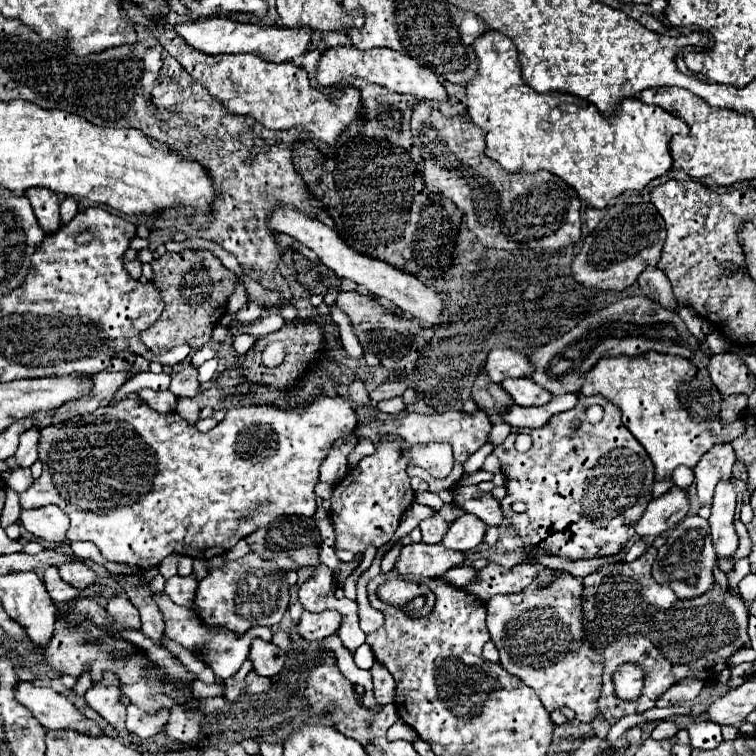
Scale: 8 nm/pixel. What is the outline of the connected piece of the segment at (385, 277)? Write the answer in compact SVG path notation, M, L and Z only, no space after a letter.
M278 207L278 211L270 211L270 229L294 237L298 243L312 249L320 257L320 261L328 269L332 269L340 279L352 279L354 283L358 283L366 291L374 293L376 297L384 297L384 299L392 301L404 313L410 313L412 317L424 321L426 327L450 323L450 319L442 319L442 311L444 311L442 297L434 289L430 289L426 283L422 283L420 279L414 279L412 275L408 275L384 261L378 261L378 259L372 259L366 255L358 255L352 247L348 247L344 243L344 239L334 229L326 227L324 223L320 223L316 219L306 217L300 211L294 211L294 207Z

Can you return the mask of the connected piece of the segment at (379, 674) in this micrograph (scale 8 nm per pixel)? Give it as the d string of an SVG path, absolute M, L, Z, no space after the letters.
M374 663L374 667L370 669L372 679L374 679L374 695L376 701L380 705L388 705L394 701L394 679L390 675L390 671L386 671L386 667L382 667L382 663Z

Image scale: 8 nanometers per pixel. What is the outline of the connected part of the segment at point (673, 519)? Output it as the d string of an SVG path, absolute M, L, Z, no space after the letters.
M672 487L666 495L656 497L648 503L646 513L636 523L636 533L640 537L658 537L674 529L690 511L688 493L680 487Z

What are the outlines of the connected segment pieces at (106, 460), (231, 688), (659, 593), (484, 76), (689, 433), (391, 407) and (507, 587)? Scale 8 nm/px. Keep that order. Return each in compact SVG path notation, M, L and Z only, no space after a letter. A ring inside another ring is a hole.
M324 397L324 399L316 399L314 403L310 403L308 407L296 407L296 409L272 409L272 407L258 407L258 409L250 409L250 415L246 413L246 417L250 417L248 423L240 421L236 415L228 415L224 419L224 431L222 437L220 433L216 433L216 453L214 453L214 437L210 437L210 441L202 441L202 453L200 447L188 447L188 423L186 419L182 419L176 411L170 411L170 415L162 415L154 409L150 409L146 403L142 403L140 399L124 399L116 405L110 407L100 407L84 417L74 417L66 423L60 425L52 425L52 427L44 427L40 431L40 461L44 463L44 471L42 475L32 483L32 487L28 487L22 495L20 495L20 505L22 509L34 509L34 507L44 507L44 505L58 505L72 521L68 539L70 541L92 541L102 555L108 561L116 561L116 563L124 563L124 565L132 565L132 567L158 567L160 561L168 555L188 555L194 559L212 559L218 555L224 555L226 551L230 551L240 539L244 539L246 535L258 531L258 527L266 527L270 525L276 517L282 515L304 515L304 517L312 517L316 513L316 493L314 487L318 483L318 467L320 463L326 459L326 453L330 451L330 447L334 445L336 439L350 435L356 429L356 413L352 411L350 403L344 401L342 397Z
M246 659L246 661L244 661L244 665L238 669L238 673L236 673L236 675L232 675L232 677L228 677L228 679L224 679L224 681L222 681L224 697L226 697L228 701L238 699L238 695L240 695L240 693L242 693L242 689L244 689L244 677L246 677L250 671L252 671L252 665L250 665L250 661Z
M650 547L640 559L632 563L604 563L600 569L584 577L584 627L588 631L590 643L594 649L598 649L604 659L604 683L602 683L602 693L600 693L600 713L608 723L616 723L618 719L634 713L642 713L646 709L652 709L658 701L658 697L670 689L674 683L686 679L686 677L696 677L702 681L716 679L720 671L728 667L728 657L732 657L738 649L748 647L748 609L742 597L732 593L730 589L722 591L718 583L706 595L700 595L698 599L678 599L674 591L662 583L654 583L652 579L652 563L656 557L656 549ZM622 663L638 663L646 671L644 679L644 689L642 697L636 701L622 701L614 695L614 685L612 685L612 675L618 665Z
M486 31L474 41L474 53L478 57L478 71L470 83L466 83L466 99L468 113L484 131L486 149L484 153L498 161L510 173L536 173L546 169L550 173L560 175L574 191L592 207L604 209L610 199L618 197L626 189L644 189L652 179L666 175L672 169L672 157L668 151L668 143L672 135L688 133L688 125L664 111L658 105L642 105L638 99L624 99L618 105L614 115L602 115L588 101L582 101L570 93L536 93L522 79L518 51L514 43L498 33Z
M648 351L646 355L618 355L618 357L604 357L600 359L586 375L582 385L582 395L602 395L616 403L622 409L622 423L628 427L628 431L642 443L642 447L648 451L654 467L656 467L656 479L670 479L672 471L678 465L696 467L696 463L702 459L702 455L716 443L728 443L734 441L742 431L746 429L746 421L740 419L736 423L724 423L718 419L720 411L720 393L714 387L710 375L706 369L694 367L684 357L674 355L662 355Z
M394 397L394 399L388 399L388 401L378 403L378 409L382 413L388 413L388 415L398 415L398 413L406 411L406 405L404 405L404 401L400 397Z
M488 563L484 569L480 569L480 581L466 587L468 593L476 595L482 601L488 601L494 593L520 593L526 589L536 577L538 579L550 579L556 571L546 569L542 565L516 565L512 569L504 569L496 563Z

